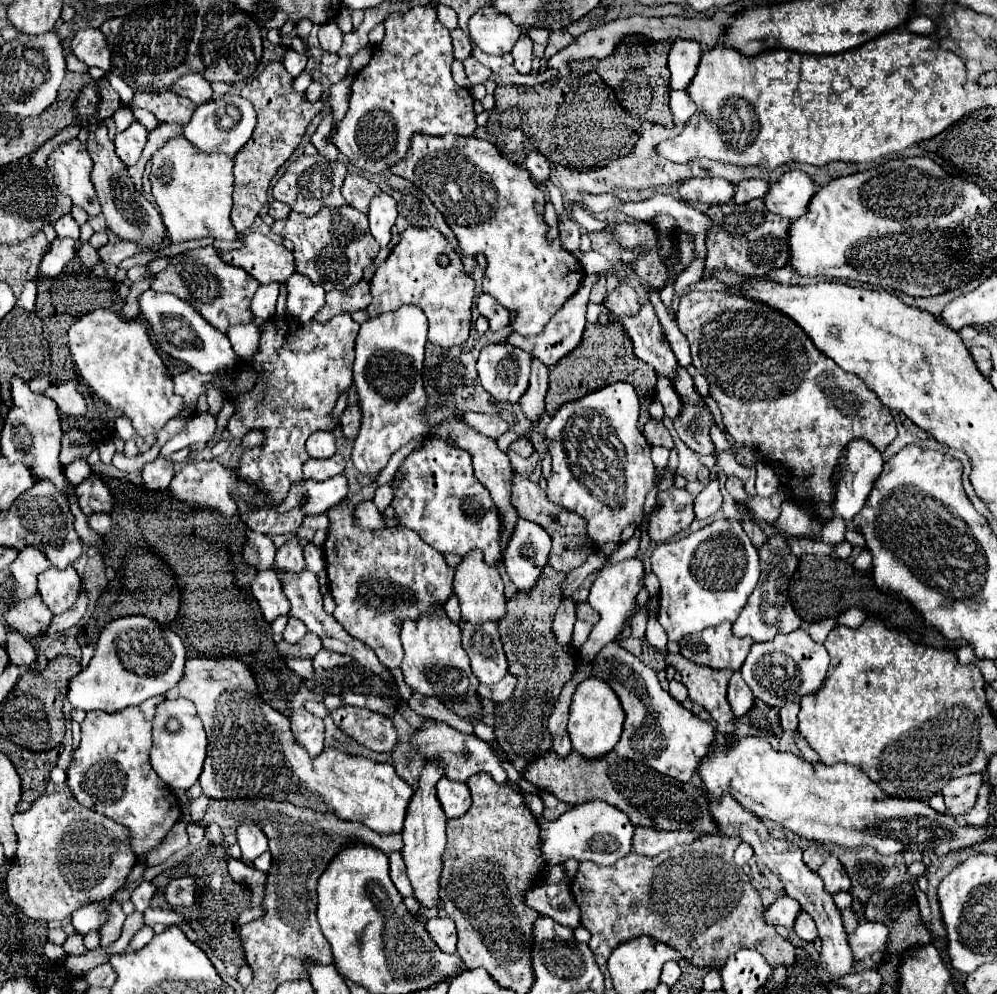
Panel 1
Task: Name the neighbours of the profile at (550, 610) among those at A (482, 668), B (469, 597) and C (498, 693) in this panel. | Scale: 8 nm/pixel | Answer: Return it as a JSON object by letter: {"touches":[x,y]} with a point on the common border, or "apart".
{"A":{"touches":[503,646]},"B":{"touches":[505,611]},"C":{"touches":[513,689]}}

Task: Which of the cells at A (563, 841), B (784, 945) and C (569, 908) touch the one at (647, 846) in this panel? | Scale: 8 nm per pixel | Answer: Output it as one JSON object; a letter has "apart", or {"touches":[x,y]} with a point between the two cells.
{"A":{"touches":[632,838]},"B":{"touches":[663,851]},"C":"apart"}

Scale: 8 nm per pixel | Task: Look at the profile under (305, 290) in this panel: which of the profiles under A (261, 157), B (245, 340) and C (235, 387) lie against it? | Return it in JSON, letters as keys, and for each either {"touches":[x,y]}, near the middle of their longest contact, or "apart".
{"A":"apart","B":"apart","C":{"touches":[299,321]}}

